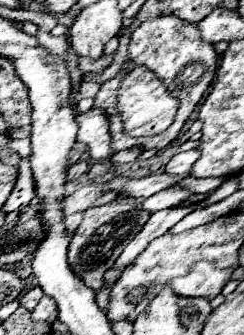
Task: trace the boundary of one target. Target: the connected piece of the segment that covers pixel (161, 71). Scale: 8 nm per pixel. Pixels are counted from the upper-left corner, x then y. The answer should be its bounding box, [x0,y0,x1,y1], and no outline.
[94,17,218,151]

